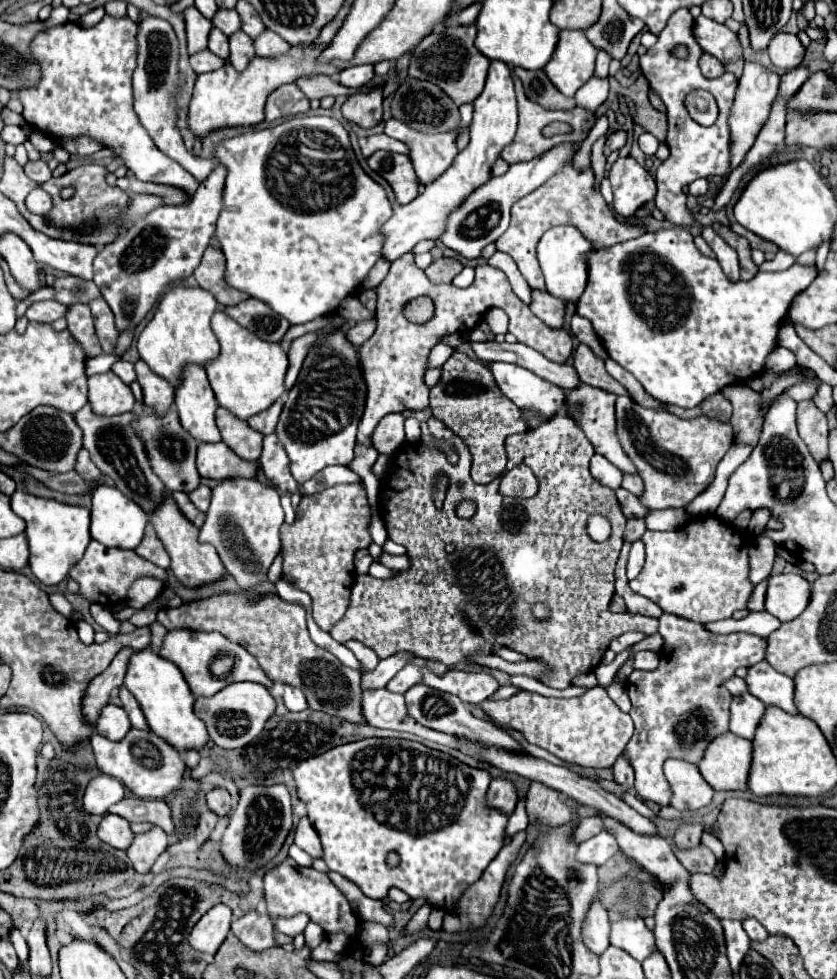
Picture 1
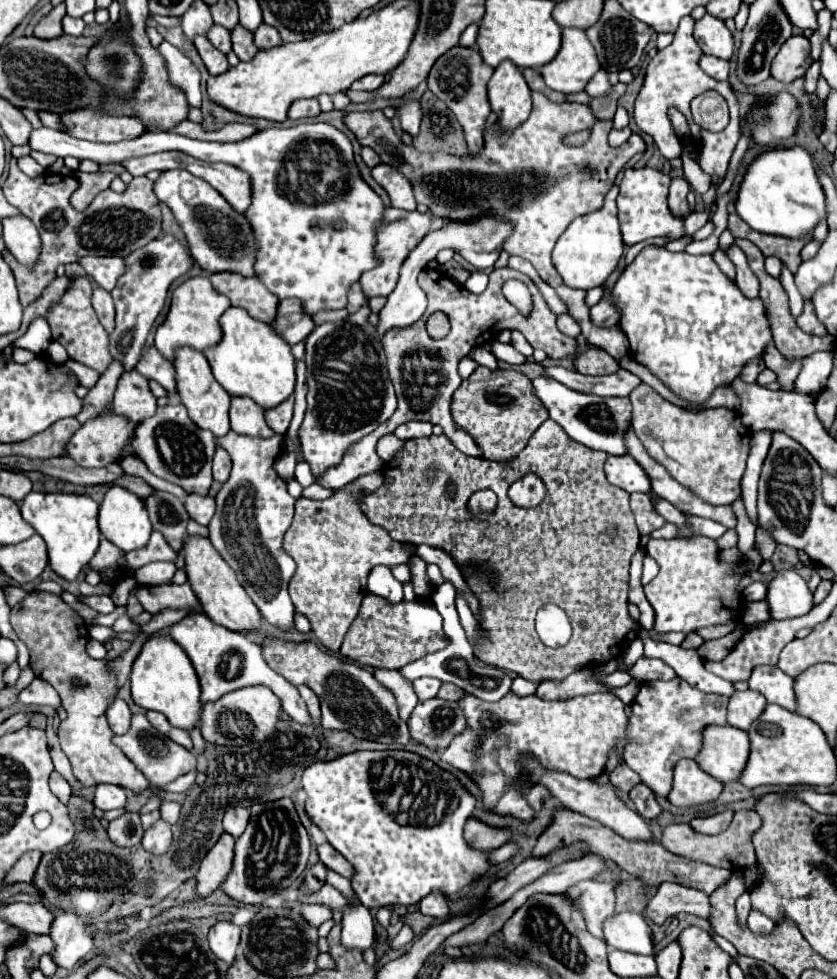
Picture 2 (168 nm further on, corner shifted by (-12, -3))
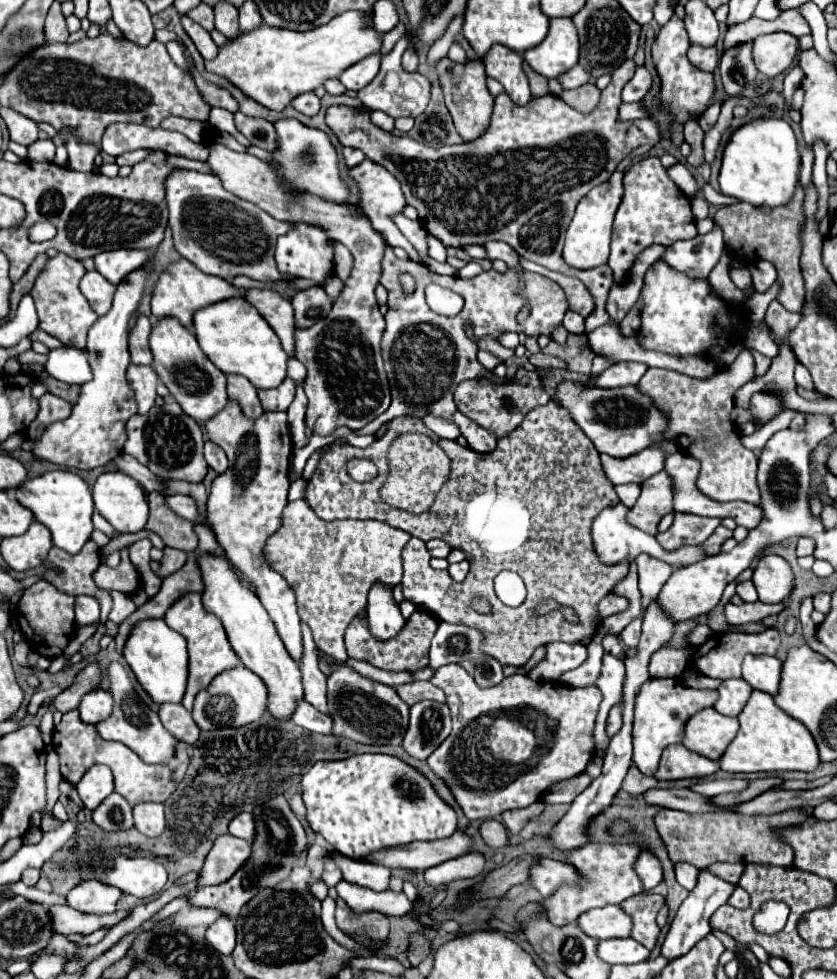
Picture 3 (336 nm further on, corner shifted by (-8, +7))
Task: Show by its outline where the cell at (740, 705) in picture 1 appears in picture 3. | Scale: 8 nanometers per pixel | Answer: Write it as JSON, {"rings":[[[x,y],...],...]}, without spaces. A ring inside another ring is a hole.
{"rings":[[[733,678],[733,680],[725,680],[721,686],[719,686],[719,700],[715,702],[715,710],[721,712],[721,714],[727,714],[727,716],[737,716],[749,696],[751,696],[753,688],[743,680],[743,678]]]}

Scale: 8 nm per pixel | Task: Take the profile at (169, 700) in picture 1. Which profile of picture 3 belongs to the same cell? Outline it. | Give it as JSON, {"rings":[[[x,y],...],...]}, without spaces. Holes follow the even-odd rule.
{"rings":[[[145,620],[143,624],[135,626],[131,632],[131,640],[127,640],[123,650],[125,662],[131,666],[135,678],[143,686],[143,690],[151,696],[153,702],[181,702],[187,688],[189,676],[189,662],[187,662],[187,644],[185,638],[171,630],[165,620]]]}

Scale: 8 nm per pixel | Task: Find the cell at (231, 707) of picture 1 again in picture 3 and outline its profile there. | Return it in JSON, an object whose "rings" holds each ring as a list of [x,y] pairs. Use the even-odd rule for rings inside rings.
{"rings":[[[239,666],[227,672],[221,672],[199,696],[193,706],[193,720],[201,730],[215,730],[227,726],[245,726],[257,722],[267,710],[267,686],[251,670]]]}

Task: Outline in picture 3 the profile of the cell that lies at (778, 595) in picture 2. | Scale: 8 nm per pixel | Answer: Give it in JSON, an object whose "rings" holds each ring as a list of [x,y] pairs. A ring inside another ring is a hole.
{"rings":[[[763,554],[753,572],[753,584],[761,602],[779,604],[791,596],[795,576],[787,560],[777,554]]]}

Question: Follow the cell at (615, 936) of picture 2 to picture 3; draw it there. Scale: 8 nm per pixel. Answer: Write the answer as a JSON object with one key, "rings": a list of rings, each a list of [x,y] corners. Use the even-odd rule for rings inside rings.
{"rings":[[[619,904],[587,910],[577,918],[577,924],[583,928],[583,932],[597,940],[631,938],[633,928],[631,916]]]}

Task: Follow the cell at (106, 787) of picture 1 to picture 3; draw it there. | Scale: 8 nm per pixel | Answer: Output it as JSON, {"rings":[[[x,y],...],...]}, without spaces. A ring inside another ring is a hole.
{"rings":[[[91,766],[85,776],[81,778],[81,782],[77,784],[77,792],[85,804],[85,808],[95,810],[97,804],[103,802],[103,798],[107,798],[109,794],[115,792],[115,782],[113,782],[113,774],[107,766]]]}

